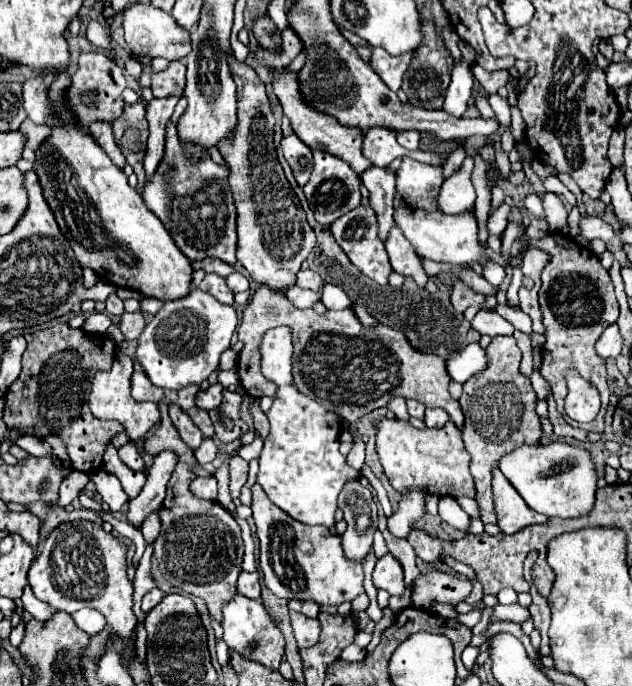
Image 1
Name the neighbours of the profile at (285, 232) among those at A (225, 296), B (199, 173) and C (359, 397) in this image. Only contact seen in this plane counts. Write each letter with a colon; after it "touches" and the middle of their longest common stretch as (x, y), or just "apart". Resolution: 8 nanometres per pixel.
A: apart
B: touches (236, 212)
C: touches (268, 288)

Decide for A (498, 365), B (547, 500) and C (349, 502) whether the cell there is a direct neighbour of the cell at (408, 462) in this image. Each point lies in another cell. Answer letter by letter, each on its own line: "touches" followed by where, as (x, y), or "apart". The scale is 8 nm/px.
A: touches (470, 463)
B: apart
C: apart

